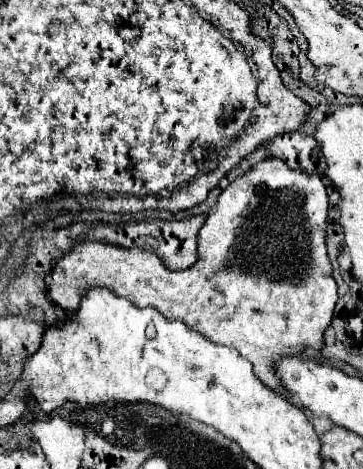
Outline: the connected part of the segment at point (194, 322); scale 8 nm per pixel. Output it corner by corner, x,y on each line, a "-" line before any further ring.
267,158
267,160
261,160
259,164
255,164
247,174
235,178
217,198
217,204
215,204
215,210
207,216
203,228
199,230
199,234
209,234
209,240
201,240
199,242
199,260
187,268
187,270
181,270
181,272
169,272
163,262
159,262
159,258
155,258
155,254
151,252
145,252
145,250
139,250
139,248
119,248
119,246
111,246
111,244
101,244
101,242
85,242
85,244
79,244
75,246
69,254
65,254
53,268
53,274
49,278
49,294
51,298
55,300
55,304
59,304
63,310
67,312
77,312
79,310
79,302
81,298
87,294
87,290
91,288
97,288
97,286
105,286
109,288
113,294
117,296
123,296
127,300
131,300
137,308
147,308
147,306
153,306
155,310
159,310
167,320
181,320
185,326
189,326
191,330
203,334
207,340
211,340
213,344
221,344
221,346
233,346
243,358
247,358
251,364
253,364
253,372
255,376
265,384
269,386
271,390
275,392
281,392
281,382
277,378
277,372
275,372
275,362
281,360
281,358
287,358
287,356
301,356
307,348
315,348
315,350
321,350
325,346
325,330
327,326
331,324
331,318
333,318
333,308
335,308
335,302
337,302
337,284
331,276
331,262
329,262
329,256
327,256
327,206
329,206
329,198
327,198
327,190
325,190
325,184
321,182
321,176
319,174
307,174
303,170
293,170
289,168
283,160
279,158

